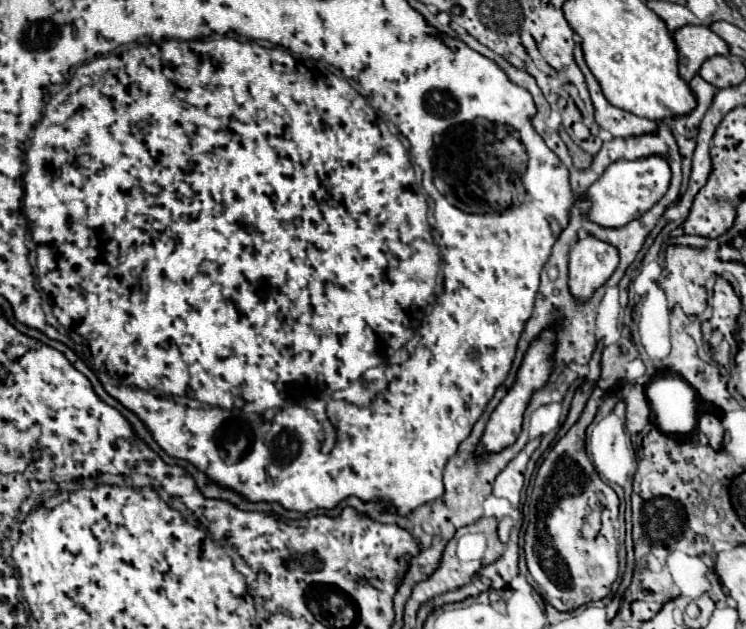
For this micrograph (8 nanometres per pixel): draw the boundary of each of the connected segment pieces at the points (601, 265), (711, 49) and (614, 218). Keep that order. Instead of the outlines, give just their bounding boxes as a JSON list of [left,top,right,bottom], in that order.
[[568,239,618,303],[674,25,730,81],[590,159,670,227]]

